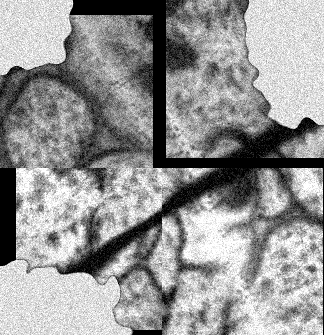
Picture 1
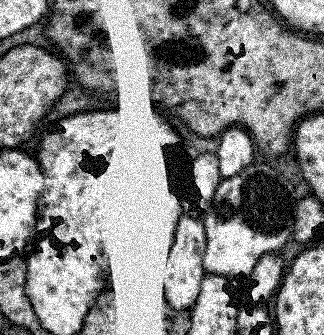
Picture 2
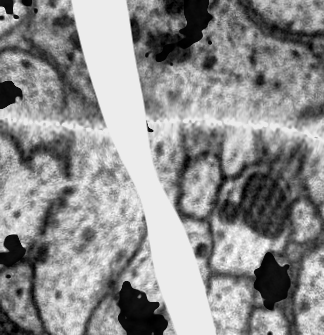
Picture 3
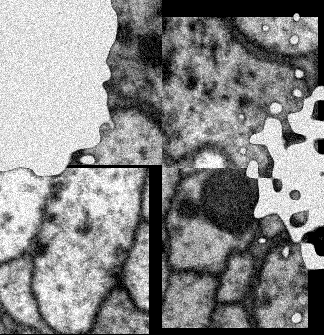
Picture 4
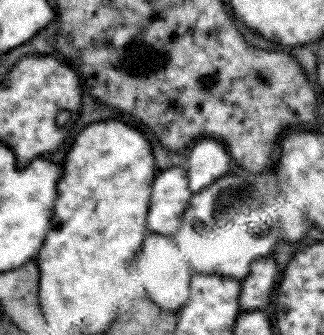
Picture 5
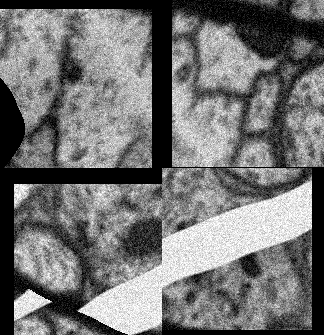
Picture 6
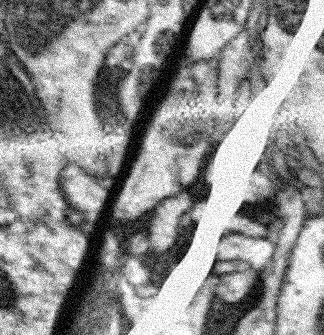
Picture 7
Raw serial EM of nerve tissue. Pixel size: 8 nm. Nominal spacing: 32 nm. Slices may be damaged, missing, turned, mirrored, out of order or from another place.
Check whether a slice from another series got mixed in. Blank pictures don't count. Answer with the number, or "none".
7

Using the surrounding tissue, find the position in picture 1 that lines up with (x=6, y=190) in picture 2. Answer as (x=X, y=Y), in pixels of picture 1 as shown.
(x=64, y=212)

